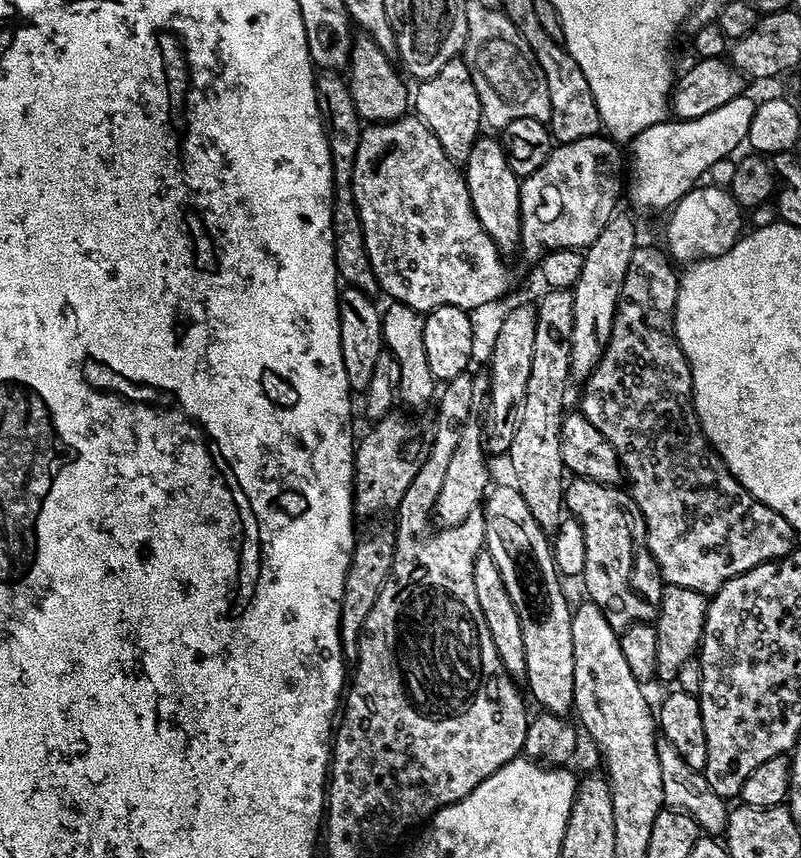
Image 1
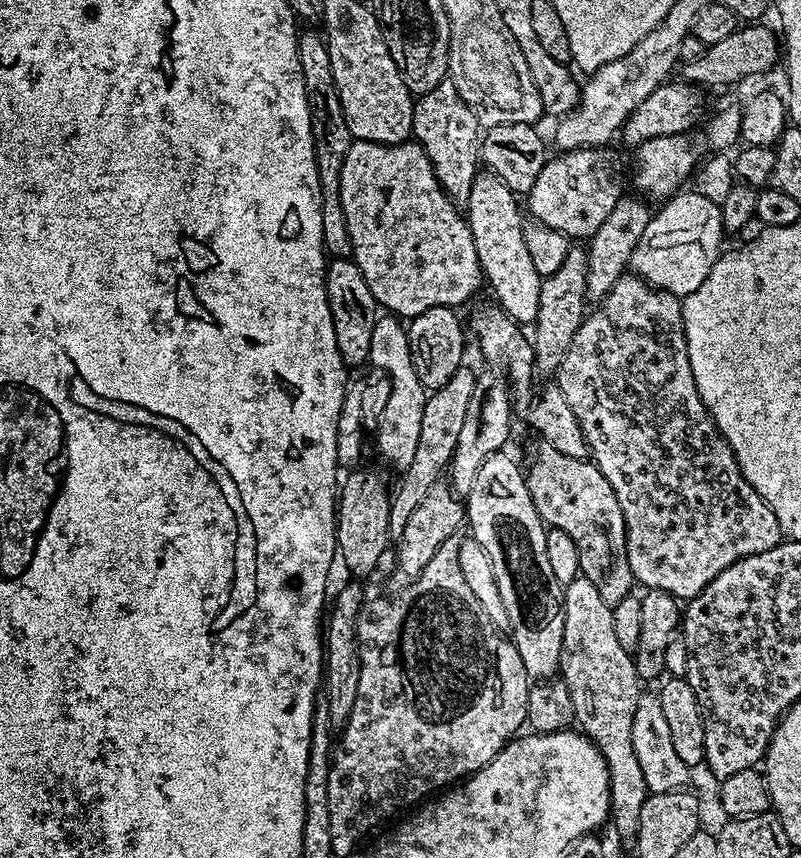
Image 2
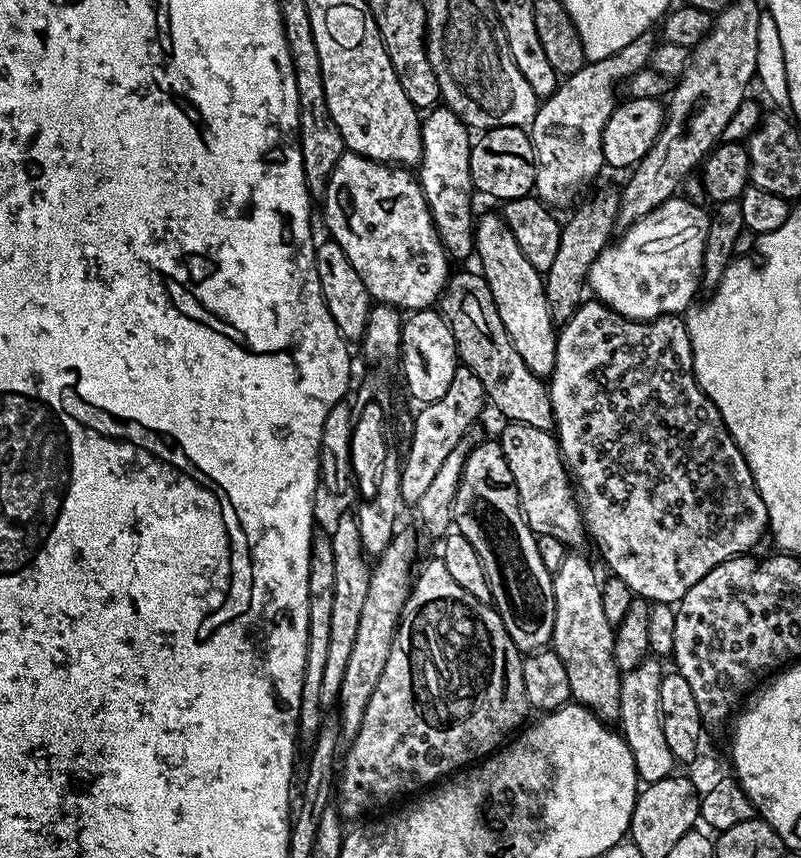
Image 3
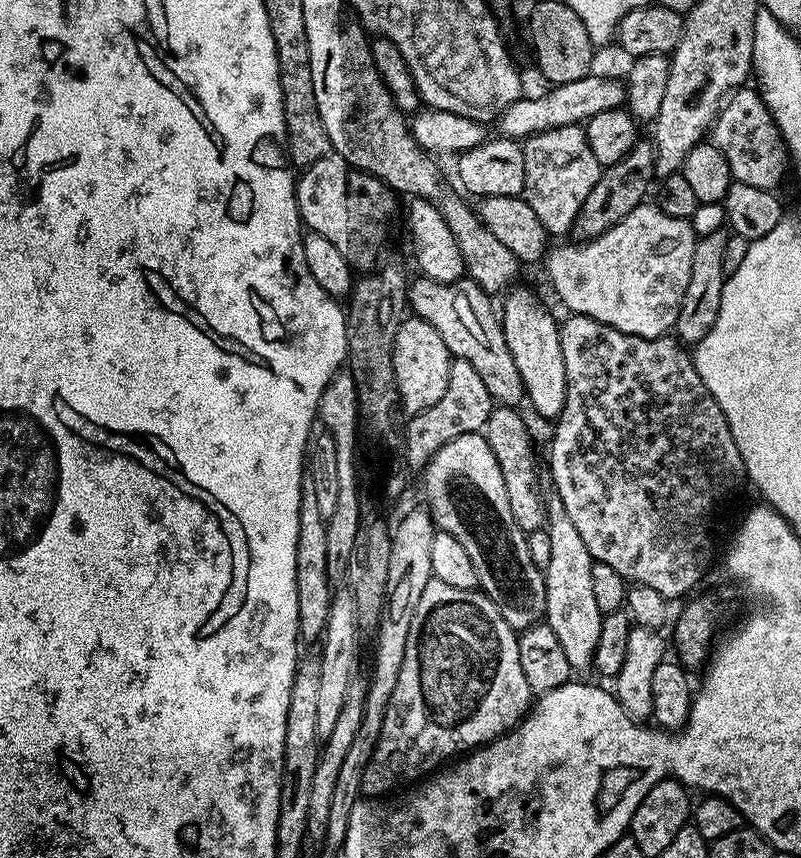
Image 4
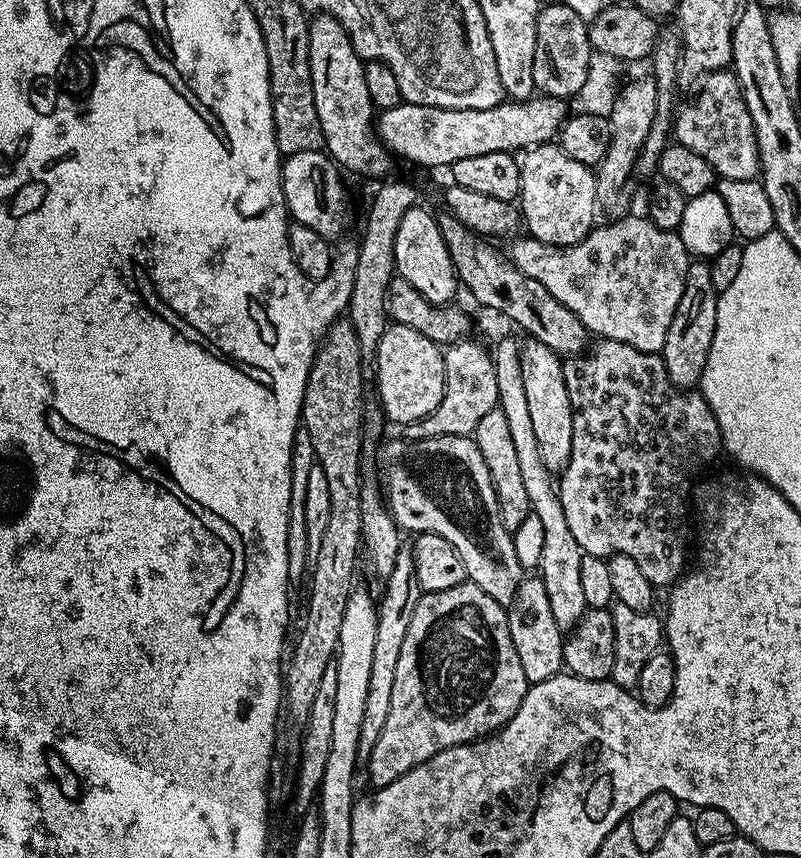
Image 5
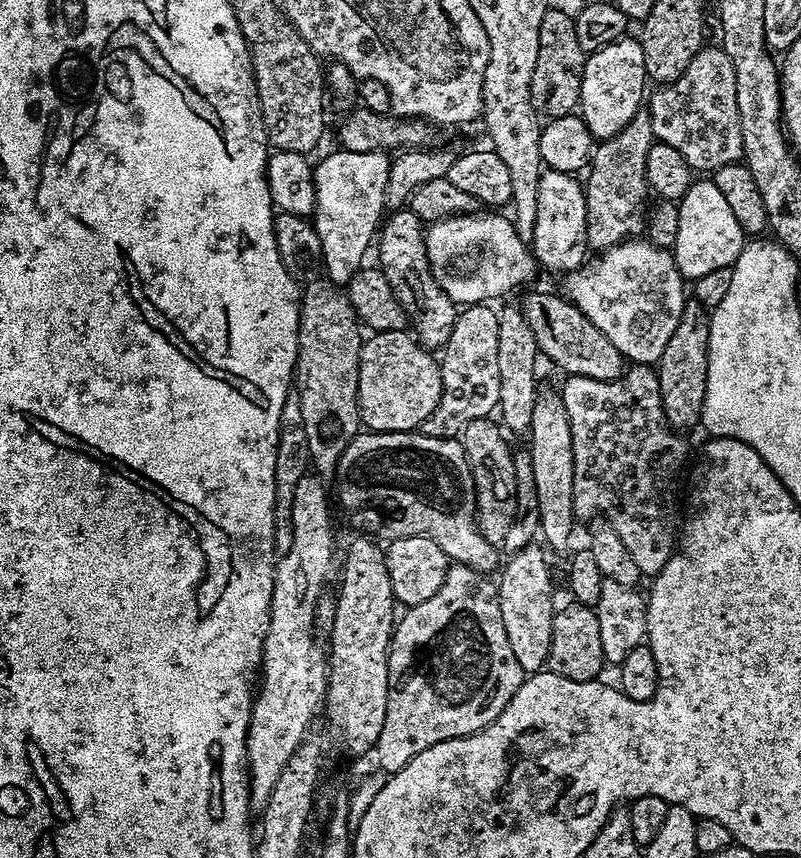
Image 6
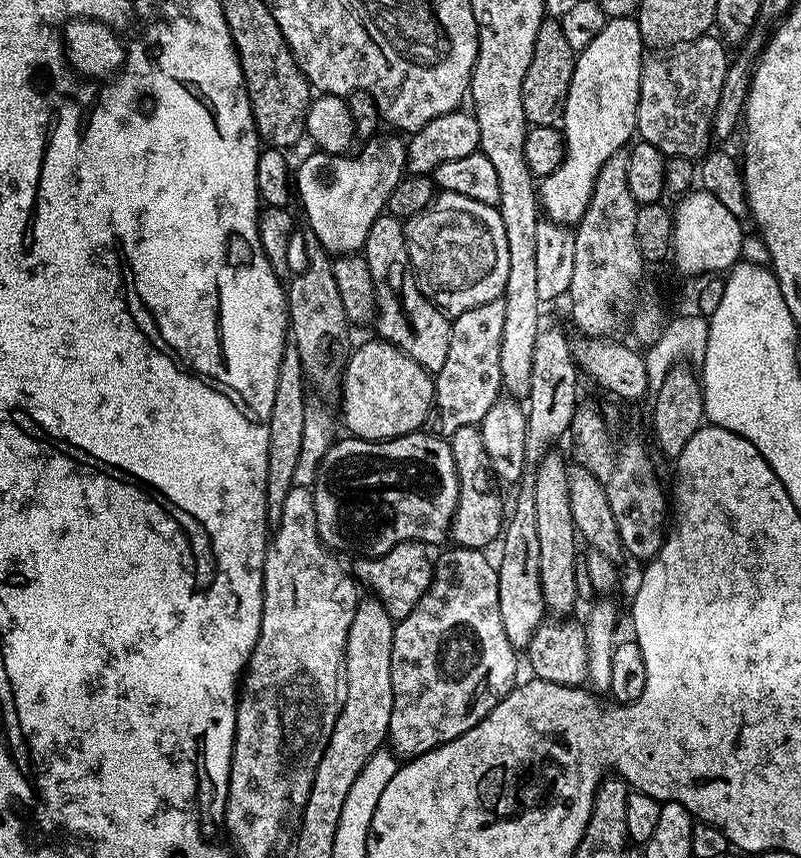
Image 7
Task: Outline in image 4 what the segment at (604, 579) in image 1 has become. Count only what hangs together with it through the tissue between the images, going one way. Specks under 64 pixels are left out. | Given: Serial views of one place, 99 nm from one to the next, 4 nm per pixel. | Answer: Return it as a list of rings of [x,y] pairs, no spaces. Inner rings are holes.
[[[493,407],[482,431],[486,442],[490,442],[490,450],[494,450],[494,458],[498,458],[502,482],[506,482],[506,499],[510,502],[510,514],[514,514],[514,522],[518,522],[520,529],[527,534],[541,527],[546,517],[542,488],[536,485],[536,452],[532,449],[532,436],[520,414],[515,408]]]

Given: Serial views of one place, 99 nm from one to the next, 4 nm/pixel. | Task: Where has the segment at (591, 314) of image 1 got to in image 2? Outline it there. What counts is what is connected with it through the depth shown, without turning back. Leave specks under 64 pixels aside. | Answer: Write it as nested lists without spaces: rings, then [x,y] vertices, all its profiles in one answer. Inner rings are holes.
[[[631,195],[621,196],[614,206],[614,210],[610,210],[606,222],[602,222],[602,226],[598,226],[598,230],[587,241],[588,273],[586,274],[586,290],[588,291],[589,301],[599,302],[604,300],[606,294],[610,294],[614,282],[618,282],[618,278],[629,271],[634,246],[638,246],[638,238],[642,238],[646,226],[650,226],[652,221],[653,209],[651,207],[648,209],[643,204],[643,202],[645,203],[643,199]]]

